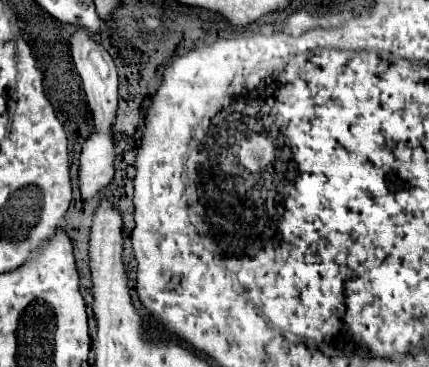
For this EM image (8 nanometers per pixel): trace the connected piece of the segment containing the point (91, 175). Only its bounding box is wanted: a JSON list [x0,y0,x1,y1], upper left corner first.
[70,30,118,202]

